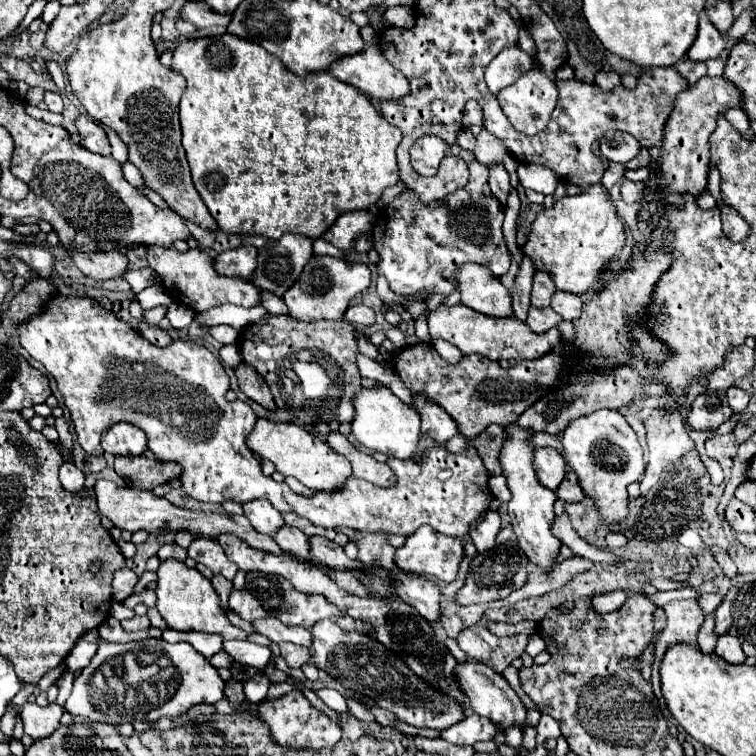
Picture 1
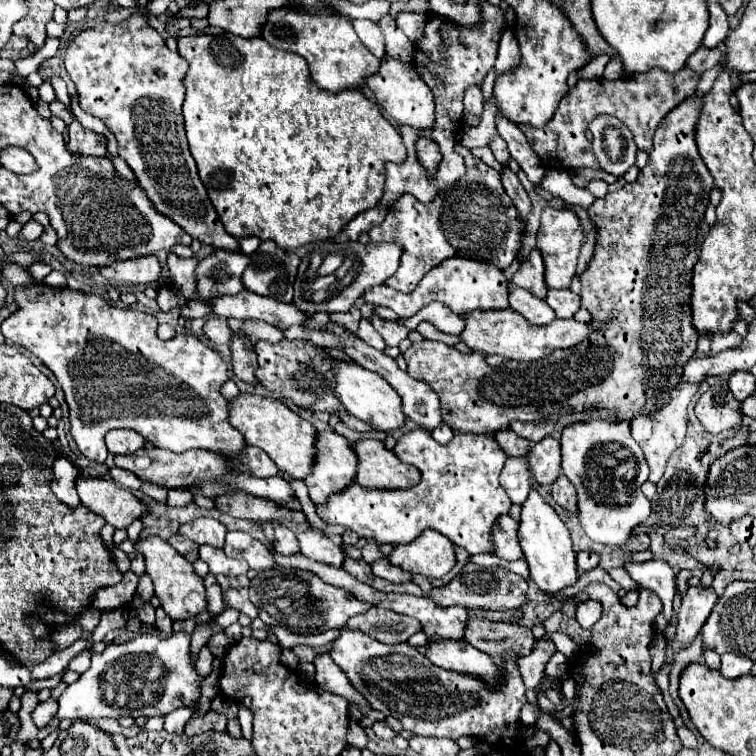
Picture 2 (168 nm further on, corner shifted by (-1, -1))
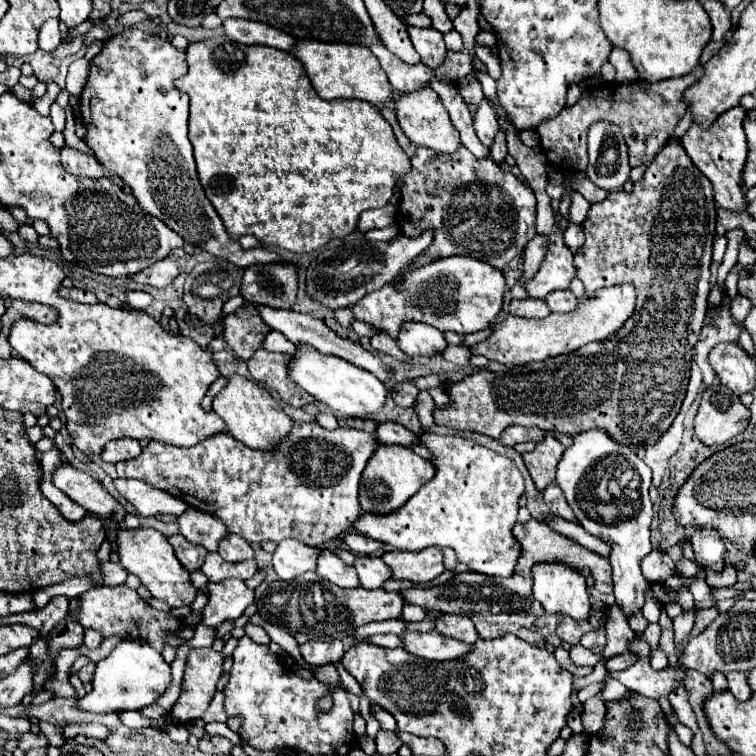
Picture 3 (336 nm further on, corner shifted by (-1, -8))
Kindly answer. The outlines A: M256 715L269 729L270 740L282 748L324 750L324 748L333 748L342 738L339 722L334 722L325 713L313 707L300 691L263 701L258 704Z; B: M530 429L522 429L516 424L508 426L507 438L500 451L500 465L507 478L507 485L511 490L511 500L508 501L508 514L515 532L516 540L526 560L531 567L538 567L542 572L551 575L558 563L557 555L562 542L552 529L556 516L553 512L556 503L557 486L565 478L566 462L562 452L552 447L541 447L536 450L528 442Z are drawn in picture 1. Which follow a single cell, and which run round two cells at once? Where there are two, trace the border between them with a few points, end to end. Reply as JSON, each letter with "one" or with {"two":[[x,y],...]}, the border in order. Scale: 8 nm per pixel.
{"A":"one","B":{"two":[[535,450],[532,455],[532,467],[536,480],[544,487],[555,492]]}}

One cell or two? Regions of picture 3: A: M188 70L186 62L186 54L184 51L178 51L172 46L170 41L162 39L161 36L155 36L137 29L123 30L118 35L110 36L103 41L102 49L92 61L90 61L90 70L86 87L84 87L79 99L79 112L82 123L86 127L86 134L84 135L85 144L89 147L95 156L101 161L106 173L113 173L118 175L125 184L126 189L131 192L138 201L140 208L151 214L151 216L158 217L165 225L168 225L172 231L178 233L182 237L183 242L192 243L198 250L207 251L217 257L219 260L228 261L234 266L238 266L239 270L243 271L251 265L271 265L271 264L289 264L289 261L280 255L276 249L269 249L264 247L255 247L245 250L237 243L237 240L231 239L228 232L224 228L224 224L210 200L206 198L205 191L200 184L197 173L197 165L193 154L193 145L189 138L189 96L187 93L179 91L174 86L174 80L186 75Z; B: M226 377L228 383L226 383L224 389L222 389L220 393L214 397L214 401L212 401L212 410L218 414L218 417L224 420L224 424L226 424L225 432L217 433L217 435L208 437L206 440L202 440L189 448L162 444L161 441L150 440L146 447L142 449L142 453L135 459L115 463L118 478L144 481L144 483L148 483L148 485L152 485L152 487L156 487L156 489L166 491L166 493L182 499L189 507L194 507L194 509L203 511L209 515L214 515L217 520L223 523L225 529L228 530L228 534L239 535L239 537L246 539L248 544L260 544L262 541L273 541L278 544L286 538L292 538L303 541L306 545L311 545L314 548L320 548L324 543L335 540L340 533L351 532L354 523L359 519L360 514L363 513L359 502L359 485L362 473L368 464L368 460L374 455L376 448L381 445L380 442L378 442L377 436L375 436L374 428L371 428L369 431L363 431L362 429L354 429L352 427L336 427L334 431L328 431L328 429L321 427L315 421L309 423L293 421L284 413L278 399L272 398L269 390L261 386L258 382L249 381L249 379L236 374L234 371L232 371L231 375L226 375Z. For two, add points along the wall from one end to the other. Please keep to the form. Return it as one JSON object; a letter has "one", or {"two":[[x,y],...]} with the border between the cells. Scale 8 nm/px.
{"A":"one","B":{"two":[[293,421],[288,434],[275,447],[267,451],[251,448],[225,432]]}}

